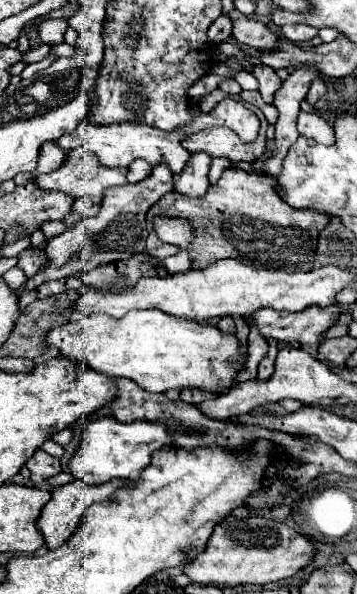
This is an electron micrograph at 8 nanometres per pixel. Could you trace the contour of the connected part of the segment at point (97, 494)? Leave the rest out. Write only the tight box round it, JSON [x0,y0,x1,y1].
[38,479,130,551]

